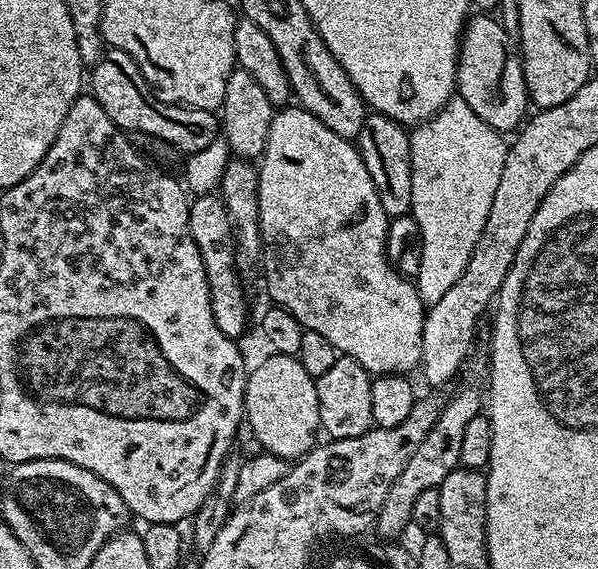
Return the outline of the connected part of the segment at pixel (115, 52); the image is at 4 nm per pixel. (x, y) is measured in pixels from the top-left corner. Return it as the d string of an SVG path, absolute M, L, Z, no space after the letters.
M106 48L96 65L92 66L91 73L91 96L120 129L155 135L174 145L183 155L203 151L203 147L219 135L219 117L214 110L191 109L180 103L162 101L143 79L135 59L131 59L131 55L122 49Z

